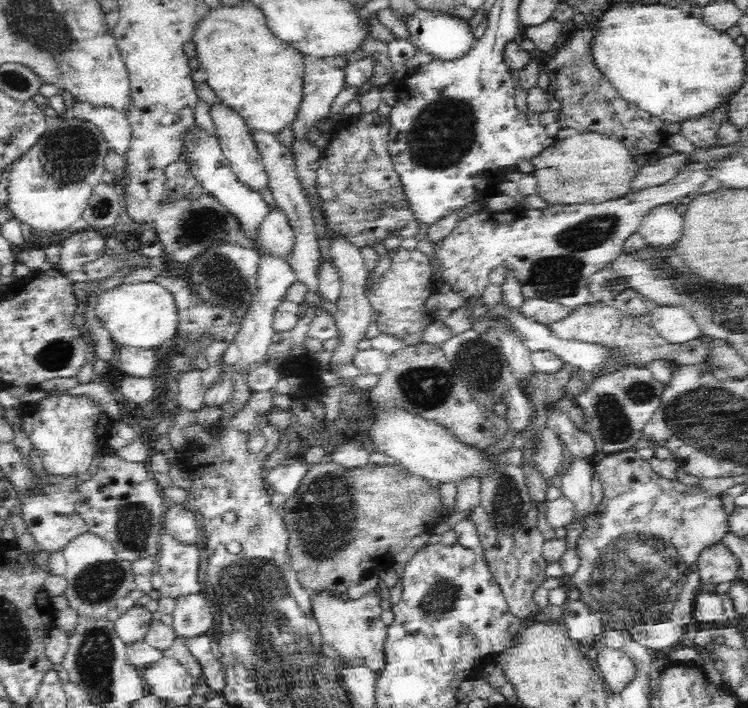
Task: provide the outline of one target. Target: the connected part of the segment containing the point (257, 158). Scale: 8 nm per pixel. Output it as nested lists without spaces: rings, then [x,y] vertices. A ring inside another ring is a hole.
[[[216,102],[209,110],[210,123],[213,132],[220,141],[225,159],[228,160],[232,173],[248,187],[262,192],[268,188],[268,174],[263,164],[263,156],[260,154],[258,145],[252,129],[248,126],[247,120],[231,107],[224,105],[222,102]]]

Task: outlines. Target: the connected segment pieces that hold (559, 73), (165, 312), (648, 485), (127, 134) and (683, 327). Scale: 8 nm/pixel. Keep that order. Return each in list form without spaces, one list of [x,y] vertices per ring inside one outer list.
[[[590,27],[579,28],[562,44],[556,54],[542,65],[550,83],[558,86],[558,102],[567,125],[578,133],[597,132],[611,136],[626,146],[635,157],[656,152],[670,135],[666,129],[669,123],[640,111],[620,96],[596,65],[593,56],[594,42],[595,33]]]
[[[156,282],[124,283],[103,291],[95,304],[97,320],[109,332],[117,346],[134,346],[157,350],[175,339],[179,311],[175,296]]]
[[[634,449],[624,450],[616,454],[604,456],[602,460],[593,464],[593,472],[596,472],[598,480],[602,483],[603,500],[600,502],[596,512],[588,516],[584,532],[578,539],[576,551],[580,556],[580,567],[570,578],[573,586],[580,591],[580,599],[586,601],[590,608],[601,612],[602,620],[610,623],[612,629],[626,629],[632,633],[633,639],[638,643],[654,651],[676,648],[680,641],[686,636],[688,624],[693,620],[692,609],[695,596],[700,592],[700,578],[696,568],[696,561],[704,548],[721,544],[729,534],[728,514],[724,511],[720,495],[712,495],[699,485],[685,485],[676,479],[670,480],[654,472],[649,460],[640,457]]]
[[[74,102],[71,116],[84,119],[98,127],[109,147],[124,161],[129,160],[128,152],[132,148],[132,127],[128,118],[112,109],[96,109],[90,104]]]
[[[657,305],[655,312],[648,317],[648,324],[668,344],[686,344],[696,338],[706,339],[700,325],[680,306]]]

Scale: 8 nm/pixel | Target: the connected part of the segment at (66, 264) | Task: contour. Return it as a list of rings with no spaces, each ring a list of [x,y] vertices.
[[[80,224],[80,229],[74,232],[72,236],[66,236],[60,242],[60,258],[54,268],[62,270],[64,273],[70,271],[84,270],[86,264],[106,256],[106,241],[98,230],[88,230],[87,227]]]

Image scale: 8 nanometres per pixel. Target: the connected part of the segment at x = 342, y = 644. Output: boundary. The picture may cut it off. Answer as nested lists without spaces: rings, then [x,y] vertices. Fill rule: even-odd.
[[[382,581],[358,600],[345,600],[340,596],[336,598],[328,593],[311,596],[312,610],[319,624],[323,643],[332,646],[337,656],[343,658],[347,665],[363,666],[371,670],[376,679],[380,678],[387,664],[385,643],[388,625],[380,619],[380,604],[385,596],[386,589]]]

